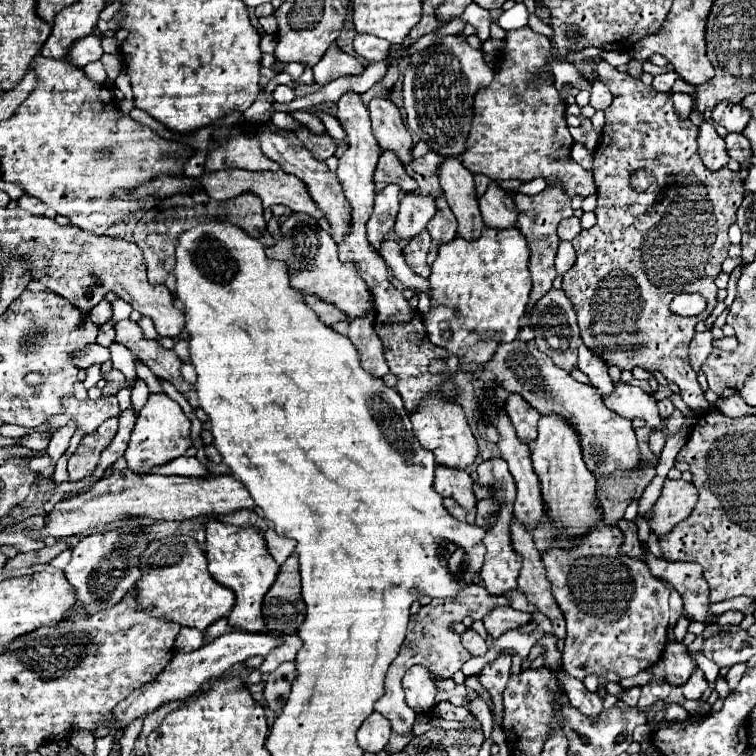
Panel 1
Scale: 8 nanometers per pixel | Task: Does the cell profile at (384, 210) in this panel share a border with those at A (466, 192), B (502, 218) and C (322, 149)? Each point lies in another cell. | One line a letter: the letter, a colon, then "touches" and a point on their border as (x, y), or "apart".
A: apart
B: apart
C: apart

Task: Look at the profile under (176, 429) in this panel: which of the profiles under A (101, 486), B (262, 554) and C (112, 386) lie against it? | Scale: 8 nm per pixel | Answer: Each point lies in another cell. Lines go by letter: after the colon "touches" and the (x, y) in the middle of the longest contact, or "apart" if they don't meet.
A: touches (137, 473)
B: apart
C: apart

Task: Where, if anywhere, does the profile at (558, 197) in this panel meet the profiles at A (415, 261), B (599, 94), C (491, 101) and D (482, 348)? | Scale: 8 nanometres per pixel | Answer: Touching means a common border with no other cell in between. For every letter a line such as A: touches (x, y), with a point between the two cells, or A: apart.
A: apart
B: apart
C: touches (563, 186)
D: touches (528, 263)

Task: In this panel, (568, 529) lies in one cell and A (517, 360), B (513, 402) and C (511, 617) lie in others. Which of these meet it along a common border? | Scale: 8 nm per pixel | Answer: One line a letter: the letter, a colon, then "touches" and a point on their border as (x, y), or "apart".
A: touches (579, 438)
B: touches (536, 426)
C: apart

